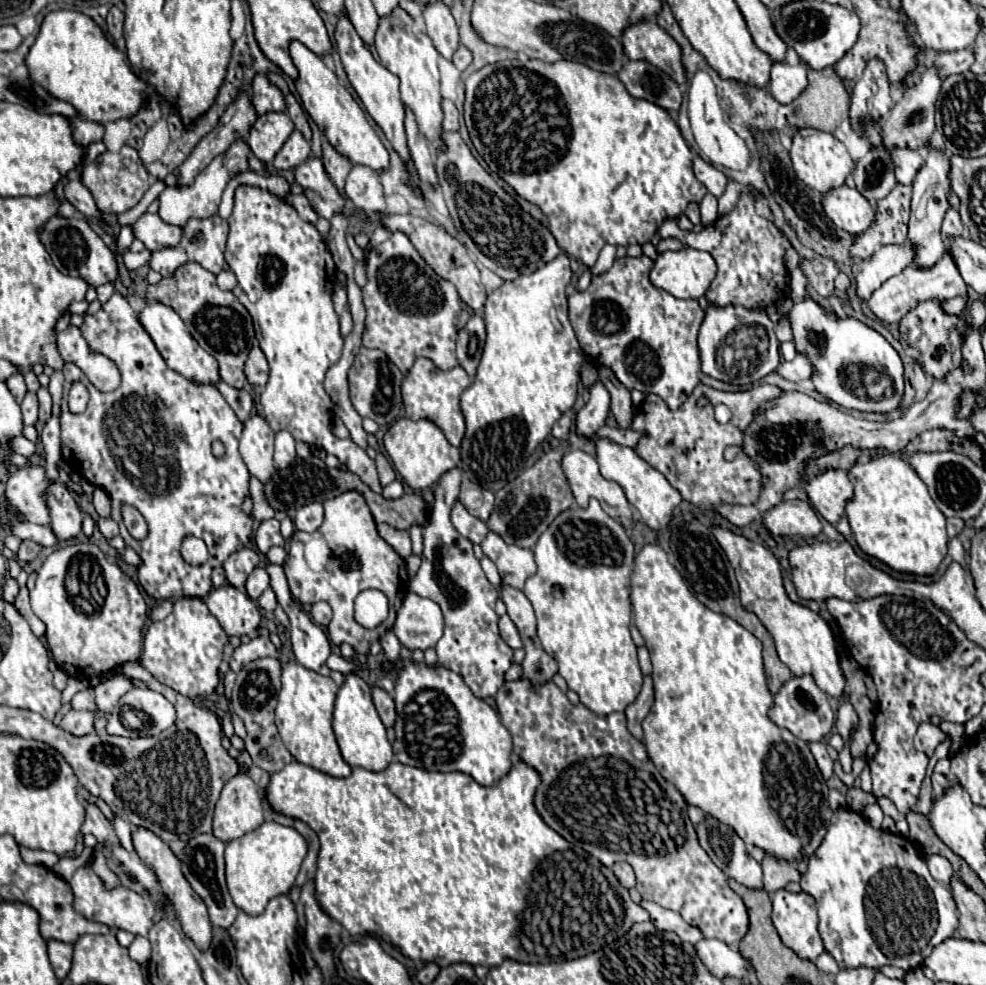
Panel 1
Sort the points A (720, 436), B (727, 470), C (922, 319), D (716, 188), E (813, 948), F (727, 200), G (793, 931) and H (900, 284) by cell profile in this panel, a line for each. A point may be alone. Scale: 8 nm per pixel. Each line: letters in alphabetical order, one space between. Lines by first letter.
A B
C
D
E G
F
H

